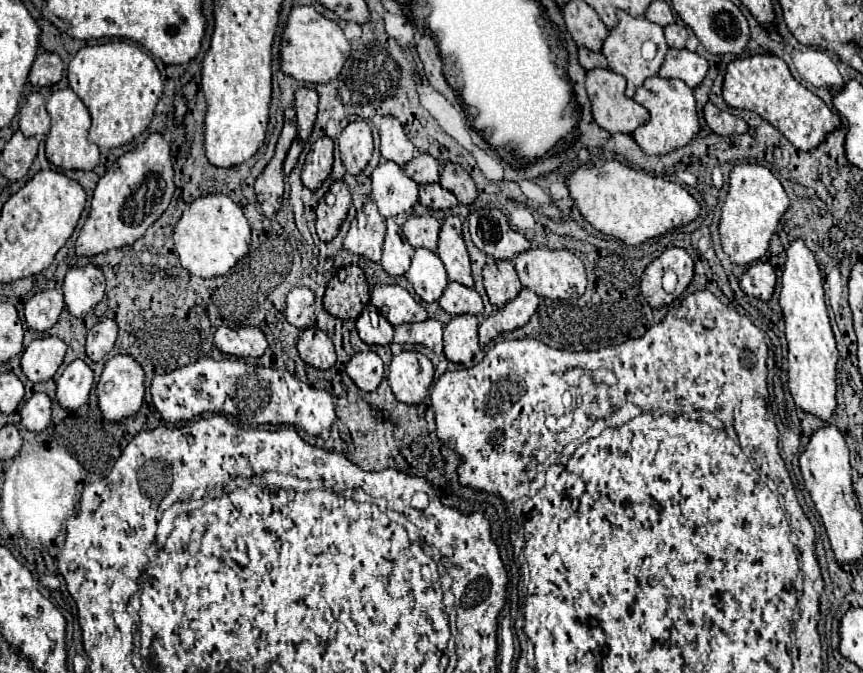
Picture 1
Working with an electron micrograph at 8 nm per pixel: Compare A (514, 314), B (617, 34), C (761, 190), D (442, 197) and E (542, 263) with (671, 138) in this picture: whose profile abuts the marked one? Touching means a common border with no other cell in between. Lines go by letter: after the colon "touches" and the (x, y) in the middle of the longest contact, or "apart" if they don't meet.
A: apart
B: touches (643, 82)
C: apart
D: apart
E: apart

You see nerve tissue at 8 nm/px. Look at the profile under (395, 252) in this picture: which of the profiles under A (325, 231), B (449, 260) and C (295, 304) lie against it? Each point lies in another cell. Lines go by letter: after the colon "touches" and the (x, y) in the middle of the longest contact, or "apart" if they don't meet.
A: apart
B: apart
C: apart

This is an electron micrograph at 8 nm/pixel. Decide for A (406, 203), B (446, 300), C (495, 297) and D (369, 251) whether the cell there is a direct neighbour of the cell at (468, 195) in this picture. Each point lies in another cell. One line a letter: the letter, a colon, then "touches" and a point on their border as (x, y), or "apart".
A: apart
B: apart
C: apart
D: apart

